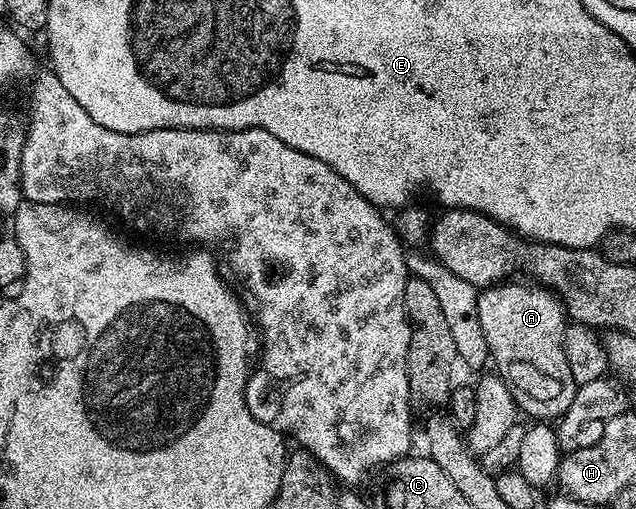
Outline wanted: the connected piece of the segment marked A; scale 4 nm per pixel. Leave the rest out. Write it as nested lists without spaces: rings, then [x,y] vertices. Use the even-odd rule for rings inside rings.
[[[504,280],[480,293],[477,313],[490,361],[493,366],[495,362],[494,369],[511,389],[516,407],[531,420],[562,418],[573,404],[577,387],[565,360],[563,328],[569,319],[558,294],[527,280]]]

